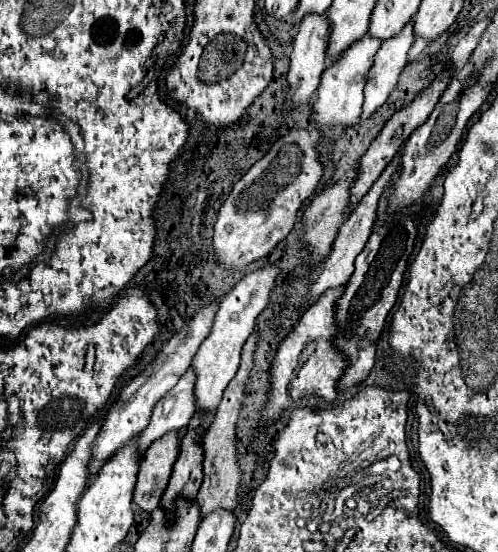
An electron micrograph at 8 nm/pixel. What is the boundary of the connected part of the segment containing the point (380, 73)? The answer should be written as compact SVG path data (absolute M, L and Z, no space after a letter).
M409 21L397 35L391 39L385 39L381 49L375 55L373 67L367 75L367 85L365 85L365 103L363 103L363 113L361 117L369 117L375 109L379 109L393 87L397 85L397 79L407 65L407 51L411 49L415 41L415 27L413 21Z

